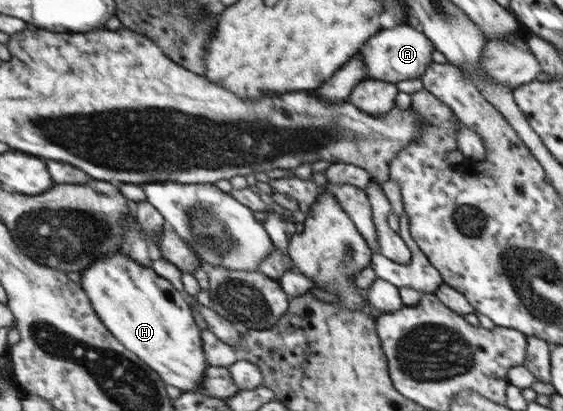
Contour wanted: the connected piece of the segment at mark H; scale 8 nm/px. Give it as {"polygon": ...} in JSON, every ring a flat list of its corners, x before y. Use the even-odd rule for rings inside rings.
{"polygon":[[121,251,114,252,112,256,106,256,102,260,96,260,89,268,80,271,80,285,88,294,90,302,97,311,97,315,105,323,106,328,127,349,137,353,150,369,158,373,166,385,174,386,184,392,201,392,205,382,205,372,209,368,206,360,204,338,200,338,200,328,196,326,190,306,186,304,184,296,174,288,166,278,158,276,152,267,146,268,138,262,134,262,130,256,124,256]]}

